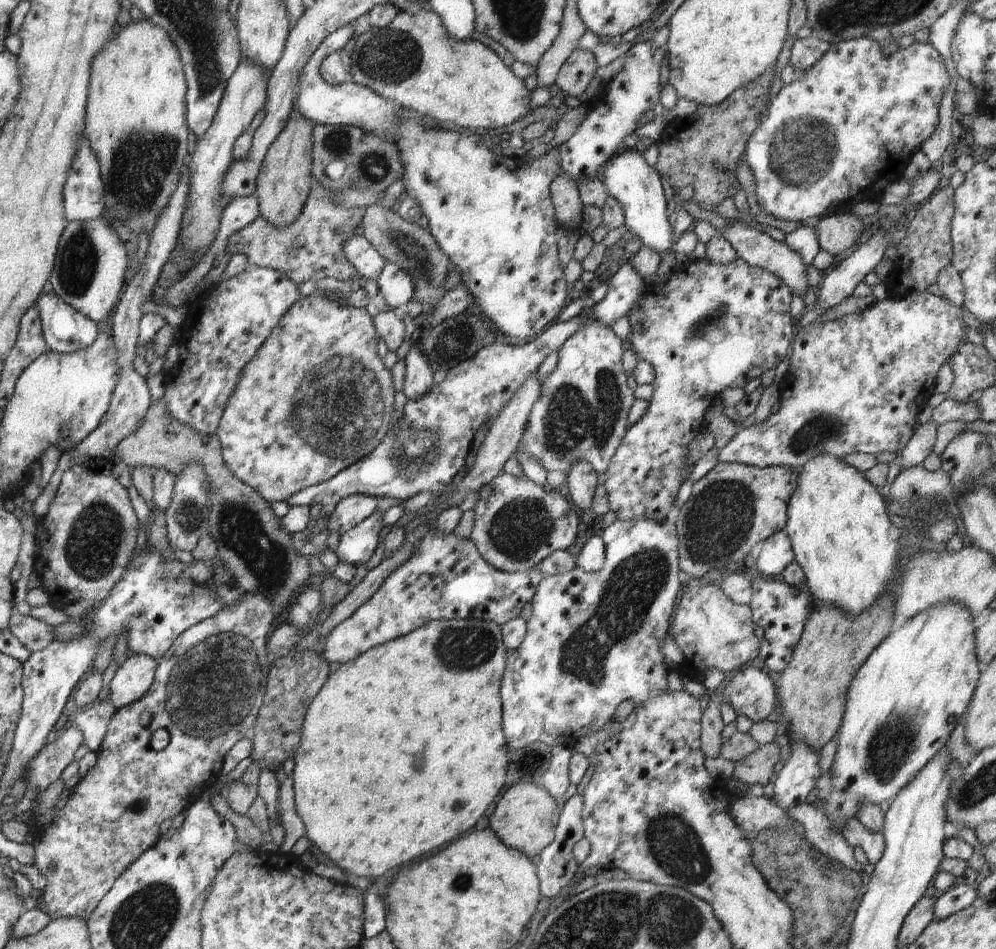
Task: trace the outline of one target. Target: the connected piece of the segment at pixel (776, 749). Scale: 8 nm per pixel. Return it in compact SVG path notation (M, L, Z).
M778 743L760 745L754 752L746 758L735 763L733 776L744 784L762 784L770 782L780 763L780 747Z

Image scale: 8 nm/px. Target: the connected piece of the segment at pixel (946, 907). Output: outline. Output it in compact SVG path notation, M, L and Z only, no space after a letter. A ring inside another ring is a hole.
M953 885L949 891L938 894L934 903L934 921L947 919L958 911L972 906L976 900L977 890L969 885Z

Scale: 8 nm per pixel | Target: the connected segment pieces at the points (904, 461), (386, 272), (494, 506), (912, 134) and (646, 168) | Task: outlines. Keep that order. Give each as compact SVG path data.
M928 421L920 425L915 434L908 440L896 459L900 470L908 470L914 466L922 465L922 462L931 454L936 441L937 425Z
M386 262L376 281L383 302L394 308L415 297L412 277L396 263Z
M502 472L480 490L480 497L473 508L475 525L469 537L480 556L494 569L507 573L521 573L530 569L558 549L566 550L574 544L578 534L579 517L571 501L558 490L544 490L528 477L515 477Z
M867 37L849 39L832 44L824 56L810 67L804 76L798 77L791 84L784 85L776 98L772 98L772 102L768 106L768 114L765 114L758 128L752 132L750 140L746 142L745 158L756 180L758 204L762 206L764 212L772 214L773 218L784 221L802 222L802 220L806 220L806 218L810 218L811 216L823 217L827 213L834 210L843 210L852 204L877 200L880 192L888 184L892 184L896 178L902 178L902 173L911 162L914 150L918 146L922 147L922 143L934 134L939 125L938 111L940 101L942 100L942 96L944 96L944 92L948 90L950 81L951 77L946 71L943 57L929 42L921 44L915 41L908 48L898 48L892 54L884 54L882 46Z
M631 145L628 151L618 152L610 162L606 162L601 177L609 195L616 198L622 206L629 235L639 239L641 246L648 248L650 252L654 250L662 257L671 251L677 236L669 222L660 173L658 167L649 166L643 154Z

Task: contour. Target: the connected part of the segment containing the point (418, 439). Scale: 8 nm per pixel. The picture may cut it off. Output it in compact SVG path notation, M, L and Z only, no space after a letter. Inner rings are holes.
M630 263L624 264L624 268L612 276L604 300L586 307L578 316L549 326L534 340L520 346L498 342L484 346L472 358L448 370L444 381L434 383L423 397L408 399L402 417L393 426L394 430L388 428L372 452L334 478L298 491L286 502L290 507L322 504L329 508L352 495L396 498L402 502L420 494L420 491L432 491L440 495L465 466L476 432L482 426L493 424L516 390L530 375L537 372L546 356L554 350L559 351L564 342L590 320L612 327L616 319L628 316L646 289L647 285L638 276L638 272L634 273Z

